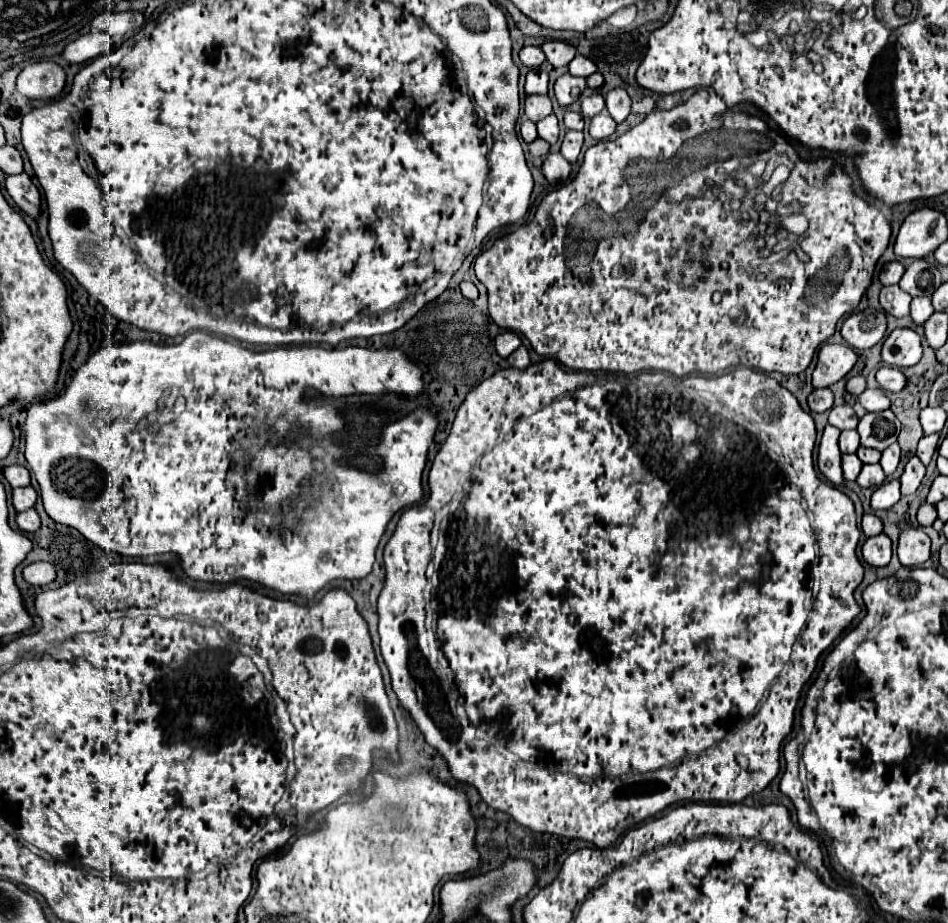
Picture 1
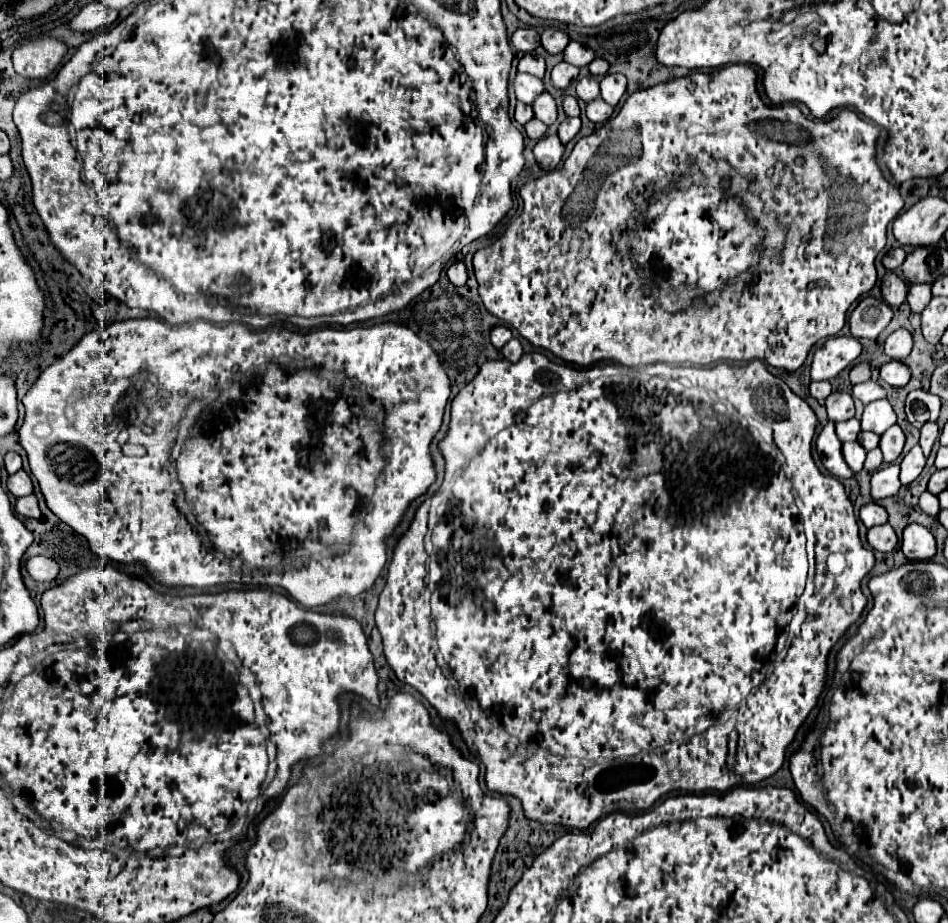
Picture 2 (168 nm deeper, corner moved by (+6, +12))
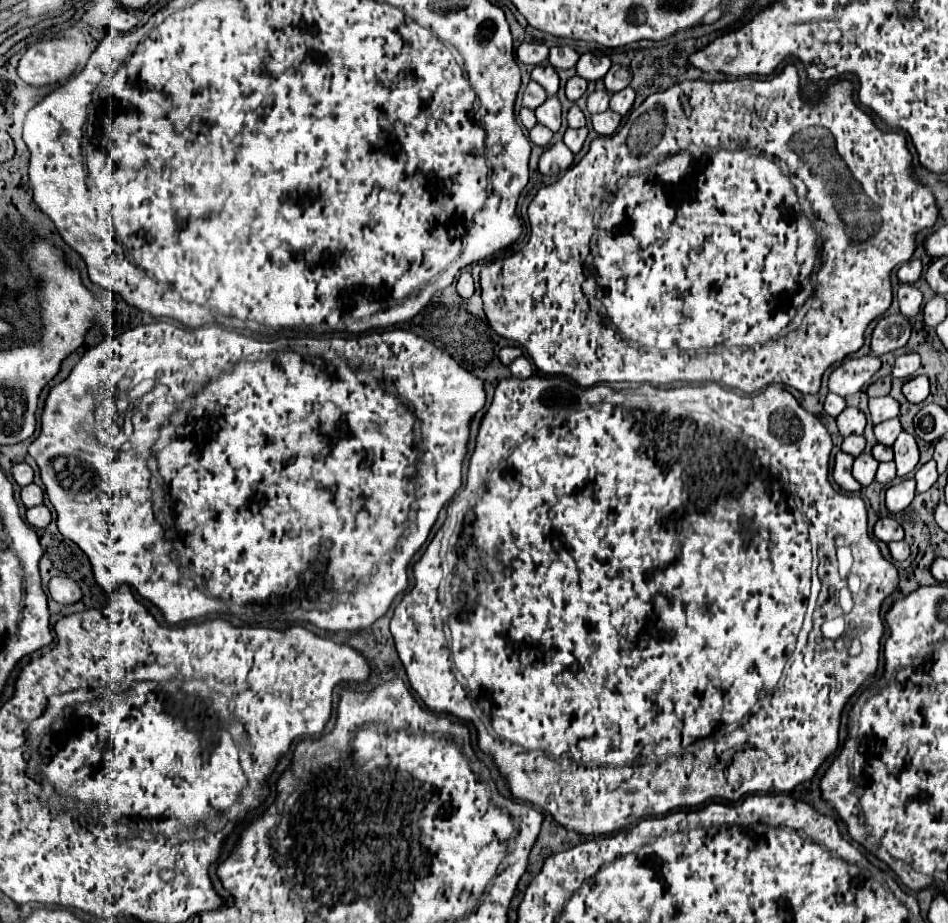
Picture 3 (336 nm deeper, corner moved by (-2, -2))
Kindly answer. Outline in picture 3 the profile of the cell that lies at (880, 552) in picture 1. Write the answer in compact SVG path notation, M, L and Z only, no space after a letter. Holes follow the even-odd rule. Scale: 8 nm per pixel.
M891 541L891 543L887 543L887 547L895 561L905 561L909 557L909 547L905 541Z

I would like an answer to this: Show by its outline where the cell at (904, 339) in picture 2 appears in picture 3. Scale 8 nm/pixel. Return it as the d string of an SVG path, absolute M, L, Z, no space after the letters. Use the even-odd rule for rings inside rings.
M917 353L899 355L895 361L895 367L893 367L893 377L909 379L917 371L917 367L919 367L919 355Z

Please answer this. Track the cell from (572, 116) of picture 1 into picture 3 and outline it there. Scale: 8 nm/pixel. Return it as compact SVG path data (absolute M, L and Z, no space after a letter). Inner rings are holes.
M573 105L569 109L567 121L569 121L569 127L585 127L585 115L583 115L583 111L577 105Z

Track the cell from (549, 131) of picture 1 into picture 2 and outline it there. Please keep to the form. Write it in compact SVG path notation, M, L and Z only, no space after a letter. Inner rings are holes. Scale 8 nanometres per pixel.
M543 91L535 101L533 101L533 113L537 119L541 119L545 125L551 125L555 123L557 119L557 105L555 105L555 99Z

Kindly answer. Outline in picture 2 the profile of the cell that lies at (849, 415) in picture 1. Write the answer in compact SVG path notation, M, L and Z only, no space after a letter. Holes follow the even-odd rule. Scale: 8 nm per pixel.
M837 391L837 393L831 393L827 397L827 415L833 423L839 423L839 421L847 421L855 415L855 405L853 405L853 397L849 393L843 393L843 391Z

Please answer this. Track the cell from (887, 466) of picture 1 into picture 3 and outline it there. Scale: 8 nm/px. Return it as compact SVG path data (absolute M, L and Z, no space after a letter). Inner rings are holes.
M901 433L897 437L897 441L893 443L893 451L895 451L895 463L897 463L897 475L903 477L907 473L911 473L917 463L919 463L919 449L915 443L915 437L909 433Z

